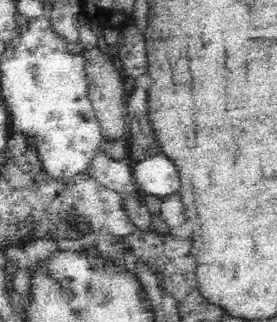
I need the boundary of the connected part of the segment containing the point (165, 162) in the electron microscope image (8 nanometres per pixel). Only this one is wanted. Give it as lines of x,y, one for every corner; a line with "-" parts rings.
161,152
142,160
133,168
133,178
144,195
163,199
179,191
180,178
175,163

